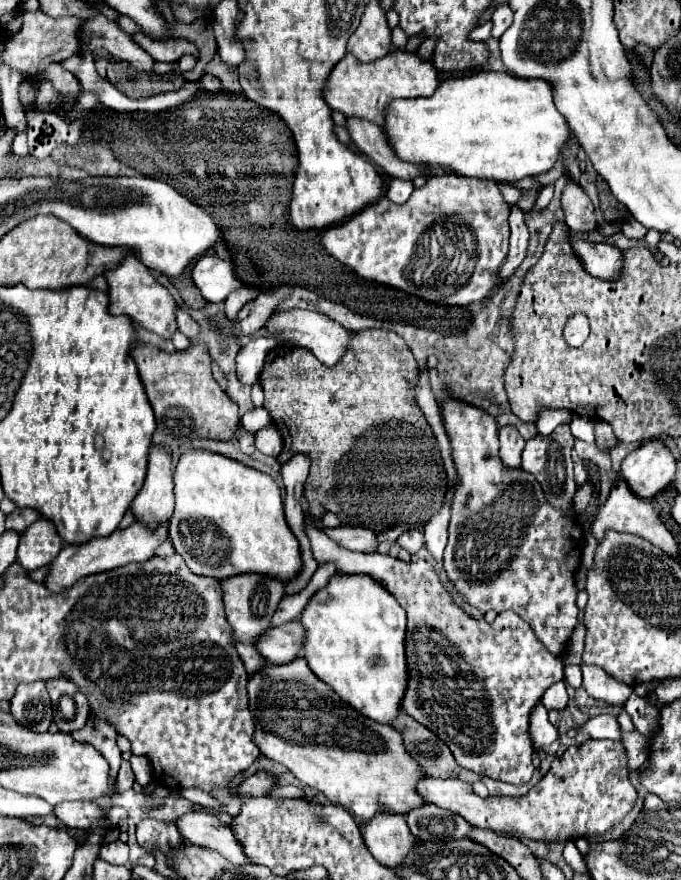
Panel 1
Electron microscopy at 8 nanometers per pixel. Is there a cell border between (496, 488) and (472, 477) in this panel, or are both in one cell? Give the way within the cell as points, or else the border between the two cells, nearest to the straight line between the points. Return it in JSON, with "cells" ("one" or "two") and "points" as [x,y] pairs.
{"cells":"one","points":[[495,489]]}

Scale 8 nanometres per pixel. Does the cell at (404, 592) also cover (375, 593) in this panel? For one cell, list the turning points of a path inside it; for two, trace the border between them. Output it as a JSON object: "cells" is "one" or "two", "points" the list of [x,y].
{"cells":"two","points":[[335,572],[344,575],[364,574],[370,576],[373,580],[377,580],[383,588],[386,588],[403,607],[407,619],[405,648],[408,672]]}

